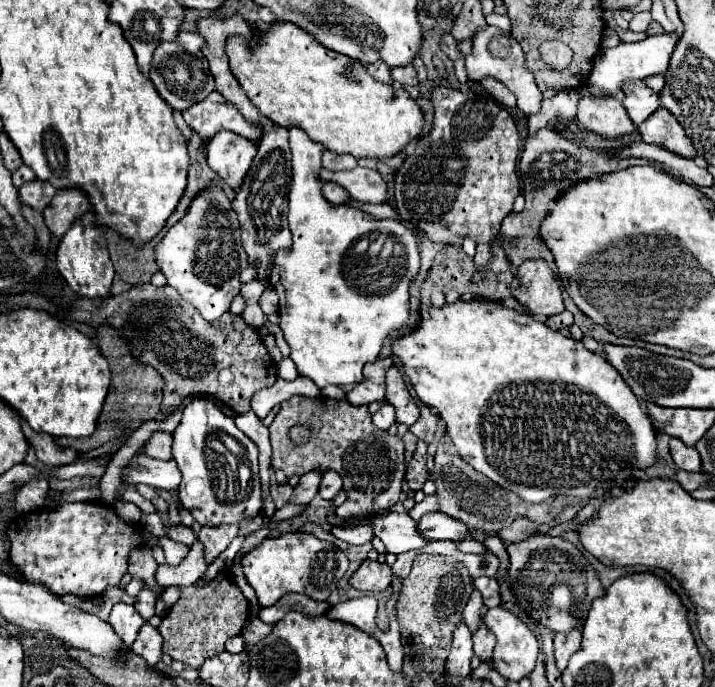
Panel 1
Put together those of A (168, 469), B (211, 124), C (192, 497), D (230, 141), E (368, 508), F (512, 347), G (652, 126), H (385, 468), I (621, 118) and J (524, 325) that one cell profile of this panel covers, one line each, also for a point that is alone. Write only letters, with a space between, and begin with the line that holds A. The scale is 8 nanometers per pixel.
A
B
C
D
E H
F J
G
I

